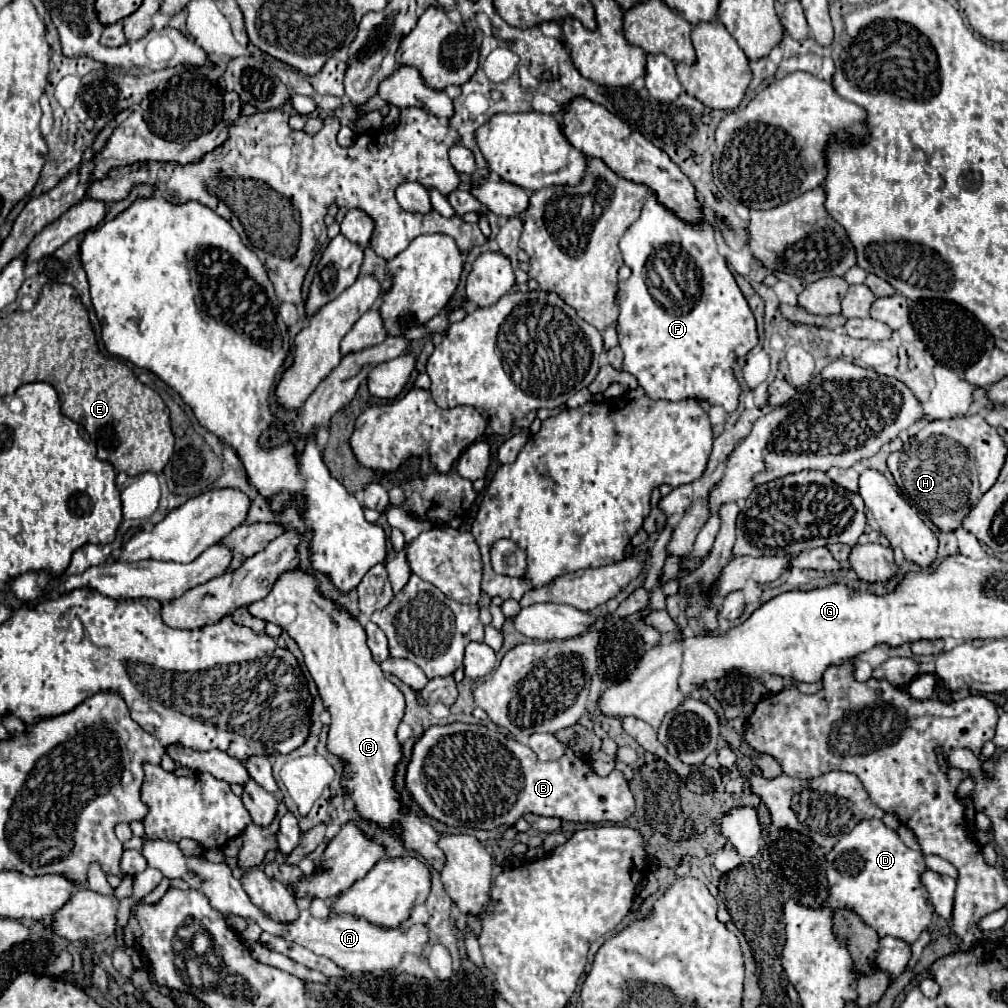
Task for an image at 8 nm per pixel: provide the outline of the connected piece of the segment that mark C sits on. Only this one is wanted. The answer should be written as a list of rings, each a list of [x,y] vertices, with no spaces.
[[[299,570],[281,574],[269,596],[253,602],[247,610],[255,618],[279,624],[303,652],[305,666],[319,690],[323,706],[331,714],[327,750],[345,762],[341,786],[353,800],[359,816],[379,828],[393,830],[405,850],[417,852],[441,872],[445,854],[437,846],[439,834],[415,810],[403,806],[395,788],[397,764],[403,758],[397,726],[405,712],[405,698],[395,684],[383,678],[379,664],[371,658],[363,626],[347,612],[335,610],[331,600],[319,596],[317,580]]]

